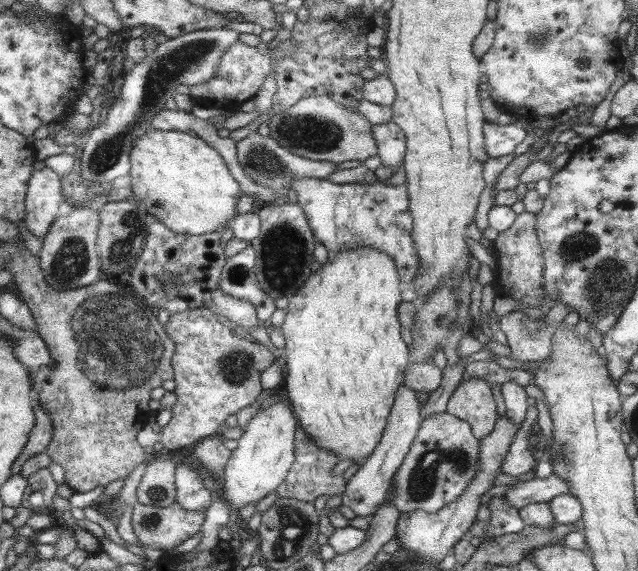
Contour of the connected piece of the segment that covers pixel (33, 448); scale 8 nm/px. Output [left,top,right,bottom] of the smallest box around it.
[16,400,52,475]

